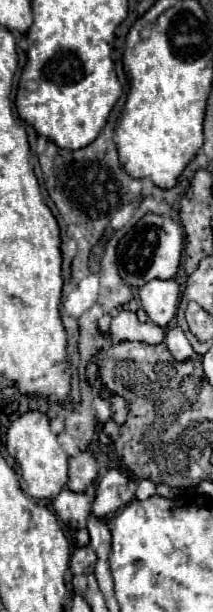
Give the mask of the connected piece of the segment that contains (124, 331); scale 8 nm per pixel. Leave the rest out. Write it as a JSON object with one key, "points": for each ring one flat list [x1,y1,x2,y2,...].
{"points":[[121,311,111,319,111,339,115,341,147,341,149,345,157,345,165,339,165,329,153,323,139,323,137,315,131,311]]}

